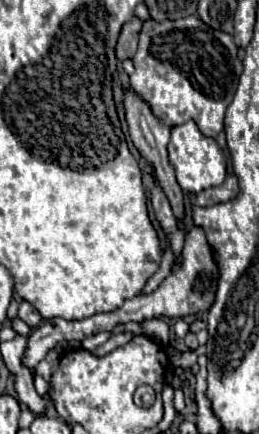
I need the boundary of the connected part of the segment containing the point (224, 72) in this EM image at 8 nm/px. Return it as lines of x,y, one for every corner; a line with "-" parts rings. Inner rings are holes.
198,16
160,24
146,20
134,66
136,70
130,76
130,84
150,104
160,122
178,126
194,120
208,138
216,138
224,130
224,112
234,98
242,74
238,46
230,34
212,30

